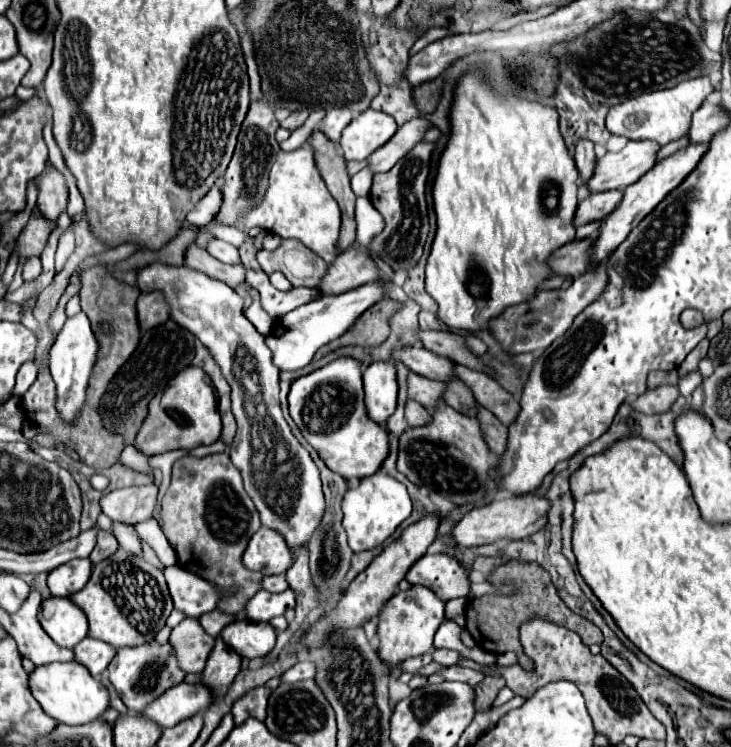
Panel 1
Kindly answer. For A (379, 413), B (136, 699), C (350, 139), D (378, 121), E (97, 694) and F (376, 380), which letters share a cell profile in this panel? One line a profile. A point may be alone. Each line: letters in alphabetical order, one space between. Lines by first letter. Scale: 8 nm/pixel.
A F
B
C D
E

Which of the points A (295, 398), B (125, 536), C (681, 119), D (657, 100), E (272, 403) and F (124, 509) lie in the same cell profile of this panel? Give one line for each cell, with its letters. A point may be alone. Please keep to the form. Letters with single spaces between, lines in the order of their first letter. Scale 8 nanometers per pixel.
A
B
C D
E
F

